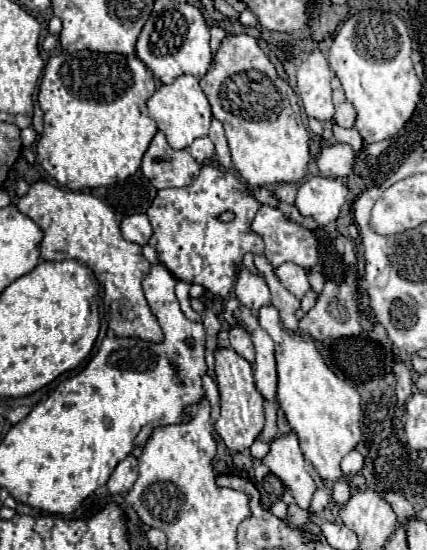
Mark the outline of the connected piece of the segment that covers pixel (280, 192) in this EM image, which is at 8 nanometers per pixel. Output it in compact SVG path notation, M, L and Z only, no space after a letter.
M279 184L279 186L275 186L275 196L277 198L281 198L283 202L291 202L293 204L293 200L295 200L295 192L297 192L297 186L295 184Z

